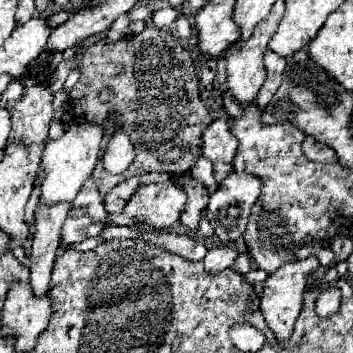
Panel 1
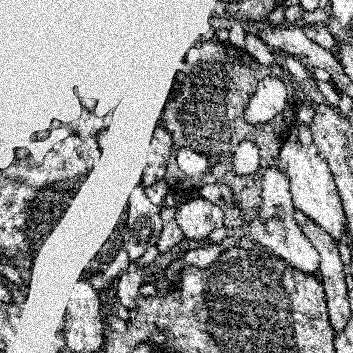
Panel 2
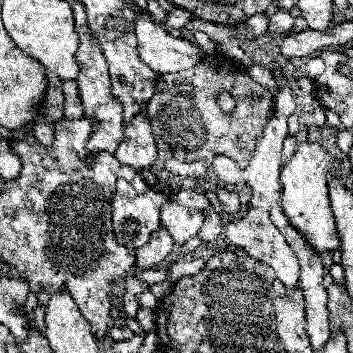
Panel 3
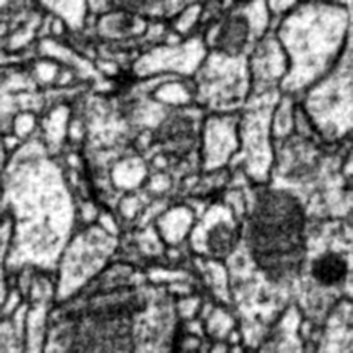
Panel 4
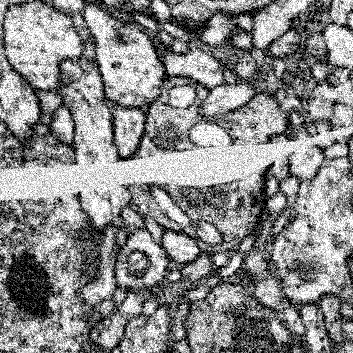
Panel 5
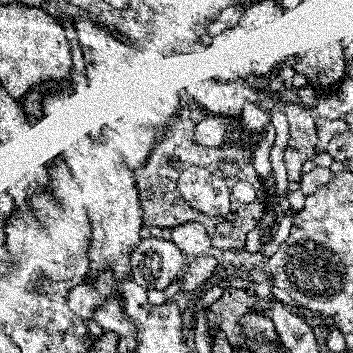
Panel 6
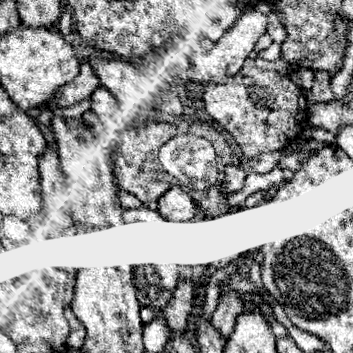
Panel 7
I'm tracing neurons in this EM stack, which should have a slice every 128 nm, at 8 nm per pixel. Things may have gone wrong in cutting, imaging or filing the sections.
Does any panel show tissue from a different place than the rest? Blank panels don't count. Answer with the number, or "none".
none

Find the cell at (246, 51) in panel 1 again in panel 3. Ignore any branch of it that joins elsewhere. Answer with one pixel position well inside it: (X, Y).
(94, 85)

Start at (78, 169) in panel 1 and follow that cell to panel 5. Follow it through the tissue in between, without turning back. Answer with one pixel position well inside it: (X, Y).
(311, 251)

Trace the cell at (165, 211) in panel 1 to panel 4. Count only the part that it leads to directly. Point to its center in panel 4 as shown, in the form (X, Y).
(176, 223)

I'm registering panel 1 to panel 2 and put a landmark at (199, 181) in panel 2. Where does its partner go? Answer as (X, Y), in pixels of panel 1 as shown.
(167, 176)

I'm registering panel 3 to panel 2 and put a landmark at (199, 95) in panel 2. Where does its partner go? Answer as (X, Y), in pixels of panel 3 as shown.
(180, 88)

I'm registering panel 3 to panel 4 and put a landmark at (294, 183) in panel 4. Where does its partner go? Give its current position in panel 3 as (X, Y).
(58, 183)

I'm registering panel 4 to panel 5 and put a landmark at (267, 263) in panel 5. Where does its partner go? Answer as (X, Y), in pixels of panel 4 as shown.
(87, 247)

